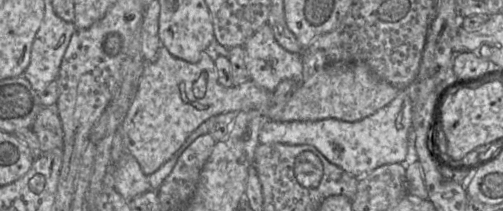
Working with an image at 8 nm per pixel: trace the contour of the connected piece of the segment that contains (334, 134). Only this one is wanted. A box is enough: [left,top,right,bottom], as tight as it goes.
[259,88,412,179]

